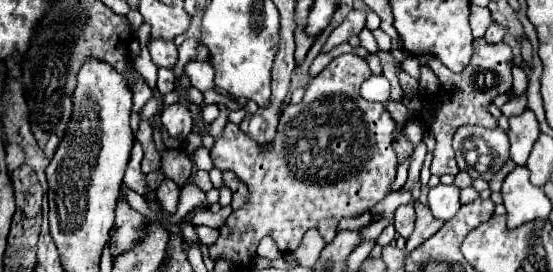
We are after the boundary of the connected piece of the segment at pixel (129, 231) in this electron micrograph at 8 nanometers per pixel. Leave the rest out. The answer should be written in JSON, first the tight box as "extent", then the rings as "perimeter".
{"extent":[111,198,143,256],"perimeter":[[[119,198],[119,202],[117,202],[115,228],[117,228],[117,234],[115,234],[113,244],[111,244],[111,254],[113,256],[131,248],[141,238],[143,216],[139,216],[139,212],[131,210],[131,206],[127,204],[125,198]]]}

